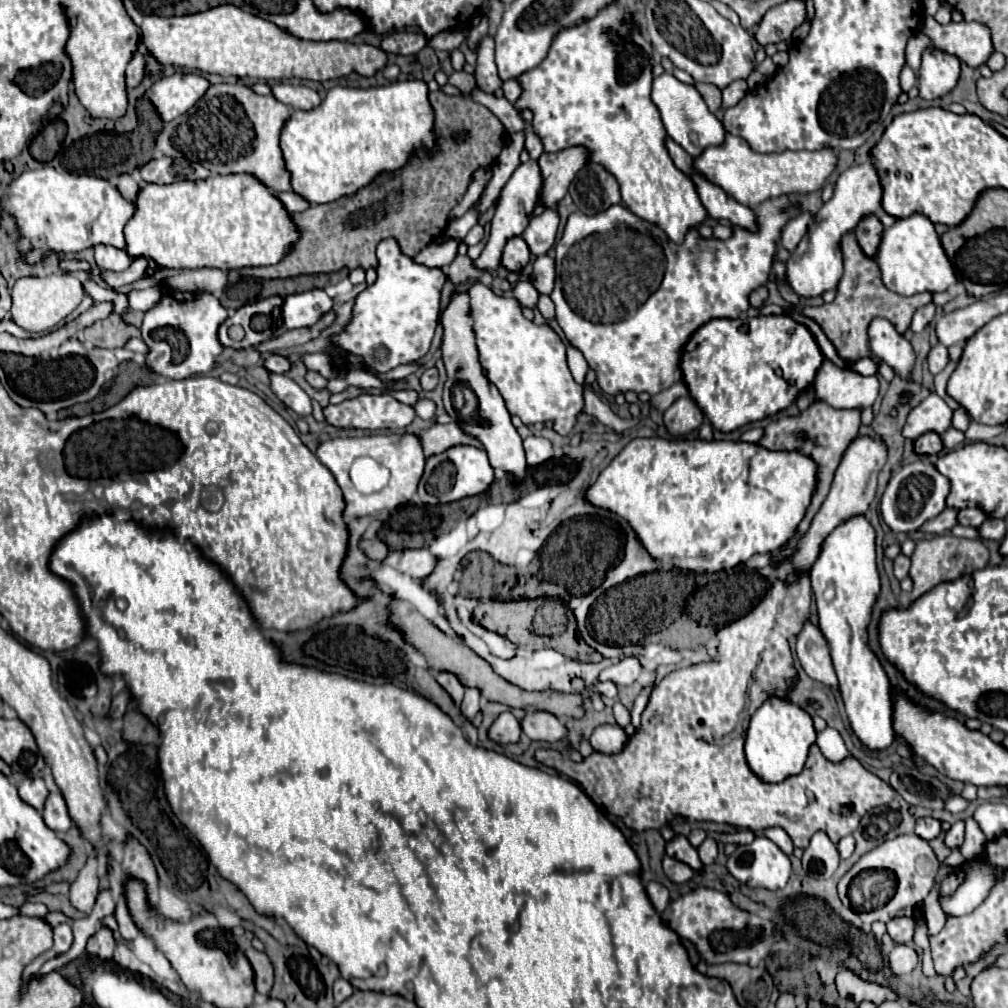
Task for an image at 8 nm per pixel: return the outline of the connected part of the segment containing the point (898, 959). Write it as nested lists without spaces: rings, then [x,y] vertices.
[[[894,945],[890,951],[890,971],[894,975],[908,975],[918,965],[918,953],[912,945]]]

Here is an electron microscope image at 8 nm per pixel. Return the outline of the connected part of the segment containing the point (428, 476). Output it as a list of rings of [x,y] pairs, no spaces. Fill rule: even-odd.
[[[458,445],[458,447],[446,449],[442,455],[432,455],[426,459],[424,475],[418,485],[418,495],[424,503],[430,503],[430,505],[450,503],[450,501],[484,493],[492,481],[494,481],[494,471],[488,463],[486,451],[472,445]]]

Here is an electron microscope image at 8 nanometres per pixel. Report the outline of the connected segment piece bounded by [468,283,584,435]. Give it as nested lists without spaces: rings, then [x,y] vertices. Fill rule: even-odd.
[[[474,283],[468,289],[470,305],[474,311],[474,335],[478,347],[478,359],[484,369],[486,379],[498,387],[502,399],[506,401],[506,409],[510,415],[518,415],[524,425],[554,421],[554,431],[558,435],[570,435],[572,427],[576,425],[576,417],[584,409],[584,387],[578,385],[568,369],[566,363],[566,347],[558,333],[548,325],[536,325],[526,319],[520,311],[520,305],[514,297],[496,295],[482,283]]]

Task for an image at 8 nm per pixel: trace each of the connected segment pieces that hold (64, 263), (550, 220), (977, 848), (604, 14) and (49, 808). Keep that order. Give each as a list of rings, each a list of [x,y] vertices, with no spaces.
[[[62,259],[60,267],[64,271],[86,271],[90,275],[90,265],[86,261],[74,261],[74,259]]]
[[[544,209],[544,213],[534,217],[530,221],[530,225],[526,227],[526,231],[522,233],[524,241],[528,243],[530,251],[536,257],[538,255],[546,255],[548,249],[554,245],[558,221],[560,221],[560,217],[558,217],[558,213],[554,209]]]
[[[972,817],[966,819],[964,823],[966,823],[966,839],[964,839],[964,845],[960,847],[960,853],[964,855],[966,861],[970,861],[972,857],[978,857],[982,853],[986,837],[984,837],[982,829],[978,827],[978,823]]]
[[[614,5],[602,9],[594,19],[560,31],[548,57],[532,71],[522,73],[520,77],[522,95],[514,103],[518,111],[526,107],[534,113],[534,131],[544,143],[544,151],[554,153],[558,149],[566,149],[572,145],[584,145],[590,149],[590,161],[604,165],[620,183],[622,203],[636,213],[640,219],[658,225],[674,243],[682,243],[684,235],[704,223],[708,211],[704,209],[698,191],[692,179],[678,171],[666,149],[666,129],[658,119],[658,107],[654,107],[650,99],[650,83],[652,83],[652,65],[644,57],[644,53],[634,47],[626,27],[622,25],[622,11]]]
[[[52,791],[48,795],[42,817],[44,817],[44,823],[56,833],[66,833],[72,827],[72,819],[68,815],[68,809],[60,791]]]

